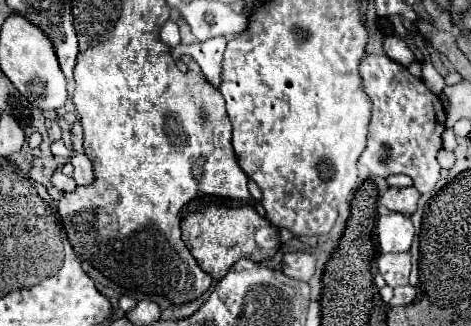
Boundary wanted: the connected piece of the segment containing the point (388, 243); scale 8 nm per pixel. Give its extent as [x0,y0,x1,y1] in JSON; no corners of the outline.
[377,213,413,253]

